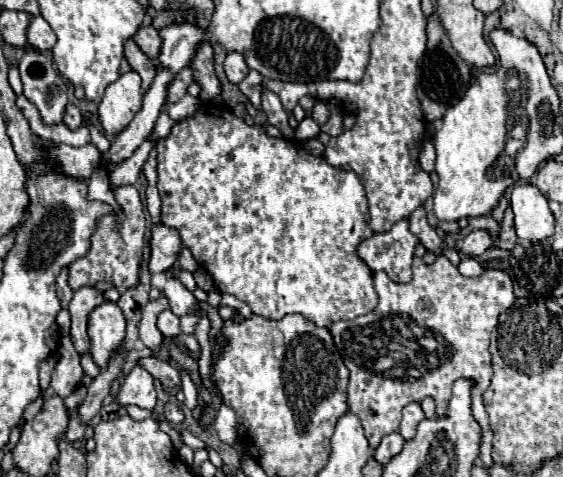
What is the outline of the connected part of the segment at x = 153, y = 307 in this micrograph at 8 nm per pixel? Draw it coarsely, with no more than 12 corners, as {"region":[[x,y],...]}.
{"region":[[166,296],[148,302],[140,320],[140,340],[154,352],[162,344],[156,318],[166,308]]}

